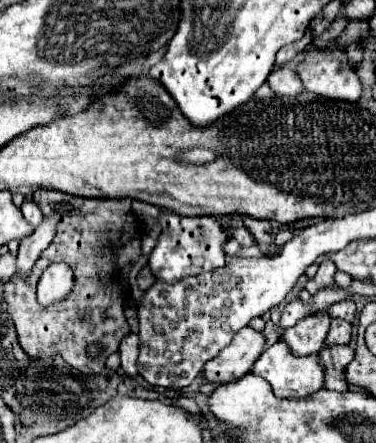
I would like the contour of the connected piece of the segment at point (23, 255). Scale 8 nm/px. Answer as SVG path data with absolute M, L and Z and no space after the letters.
M42 219L42 223L36 227L36 231L20 241L18 251L18 273L30 273L32 265L40 257L40 253L50 245L50 241L56 235L56 221Z

